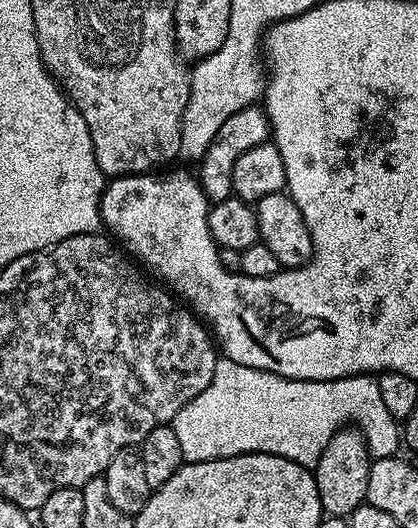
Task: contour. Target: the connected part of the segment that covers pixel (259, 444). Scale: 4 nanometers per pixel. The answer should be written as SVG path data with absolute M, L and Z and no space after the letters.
M226 357L216 358L213 381L209 381L206 389L193 397L189 405L181 408L169 425L173 433L177 433L181 453L188 463L265 453L285 457L297 465L311 469L321 457L325 445L329 445L331 438L348 425L354 425L362 431L372 460L392 458L398 452L395 450L401 447L400 420L395 419L383 404L379 381L374 374L350 375L333 381L286 379L277 373L253 369L249 365L237 365L237 361Z

